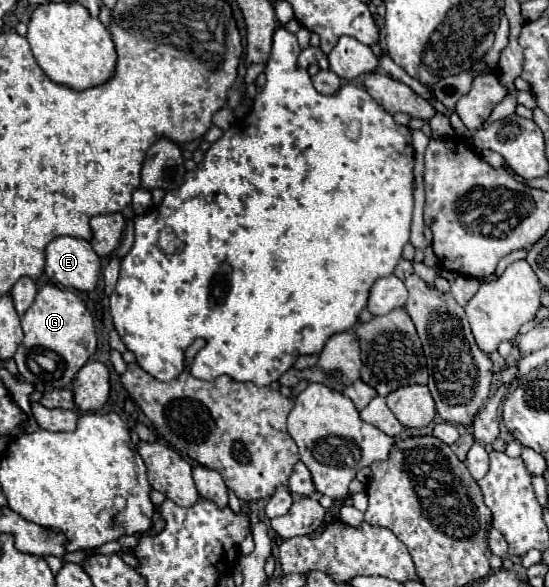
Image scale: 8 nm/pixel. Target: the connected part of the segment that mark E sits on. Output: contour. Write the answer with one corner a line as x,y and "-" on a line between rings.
56,237
46,247
46,275
68,289
92,291
98,283
100,257
86,239

